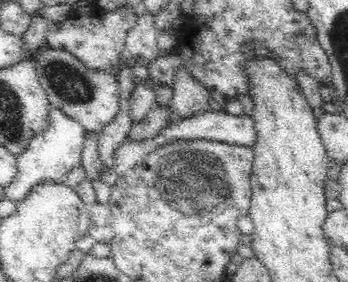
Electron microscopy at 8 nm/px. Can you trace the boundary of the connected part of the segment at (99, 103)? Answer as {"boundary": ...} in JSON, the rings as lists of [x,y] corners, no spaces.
{"boundary":[[[57,48],[42,50],[35,57],[36,75],[49,104],[75,119],[87,133],[102,131],[116,119],[122,105],[116,70],[92,69],[72,51]]]}

